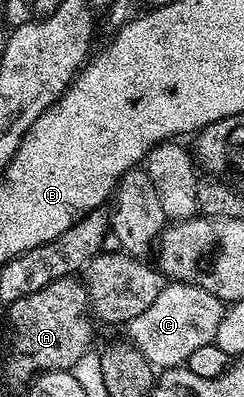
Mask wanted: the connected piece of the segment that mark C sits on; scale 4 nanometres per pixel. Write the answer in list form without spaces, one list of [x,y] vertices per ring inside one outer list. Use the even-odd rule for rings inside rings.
[[[164,283],[161,294],[142,314],[137,314],[126,325],[130,343],[145,354],[145,358],[156,369],[166,370],[186,365],[189,354],[200,346],[215,342],[217,326],[221,326],[224,301],[219,300],[209,290],[201,290],[196,284]]]

